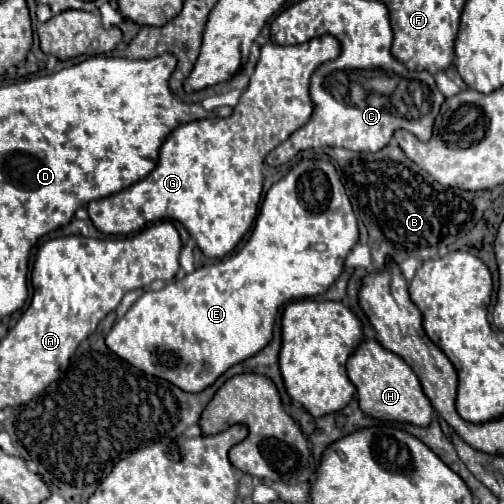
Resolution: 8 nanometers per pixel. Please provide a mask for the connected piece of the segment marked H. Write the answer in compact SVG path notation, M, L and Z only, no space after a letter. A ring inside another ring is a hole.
M362 340L348 358L346 370L352 384L358 388L358 400L364 414L384 420L410 422L416 426L428 426L432 422L430 400L424 396L412 368L398 354L382 348L376 340Z

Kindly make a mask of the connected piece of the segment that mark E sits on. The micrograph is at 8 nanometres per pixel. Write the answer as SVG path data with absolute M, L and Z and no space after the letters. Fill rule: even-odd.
M302 160L298 162L282 180L278 180L276 184L272 184L272 188L266 192L266 198L262 202L262 208L260 208L260 214L256 218L256 224L254 224L254 230L250 234L250 238L246 240L246 244L234 254L234 256L228 256L224 258L222 262L218 264L208 264L208 266L200 266L196 268L192 274L184 276L182 280L174 280L174 282L168 282L164 288L160 290L146 290L132 306L130 310L124 314L122 320L118 320L112 330L108 332L106 336L106 346L122 360L126 360L128 364L136 366L138 370L144 370L146 374L150 376L156 376L156 378L162 378L162 380L168 380L172 382L174 386L178 386L180 390L184 392L202 392L204 388L208 388L220 374L224 374L230 366L254 356L256 352L260 352L272 338L272 328L274 328L274 318L278 314L278 308L288 302L288 300L300 300L300 298L312 298L312 296L318 296L318 294L324 294L332 284L334 280L340 276L342 272L342 264L344 264L344 258L348 256L348 252L354 248L354 244L358 242L358 224L356 224L356 216L354 216L354 210L352 210L352 204L344 192L344 186L340 182L340 176L336 172L336 168L328 162L328 160Z

